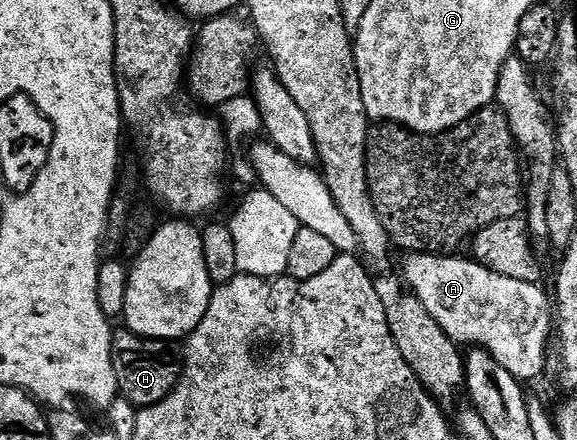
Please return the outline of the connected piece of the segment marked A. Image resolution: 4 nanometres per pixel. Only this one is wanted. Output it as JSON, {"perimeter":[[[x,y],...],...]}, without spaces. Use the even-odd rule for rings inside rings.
{"perimeter":[[[414,252],[406,255],[403,279],[410,292],[414,292],[427,306],[431,318],[443,326],[443,330],[458,346],[484,348],[515,377],[516,380],[528,382],[533,380],[545,368],[545,359],[549,356],[549,335],[555,332],[555,308],[551,296],[541,289],[540,283],[519,282],[503,274],[495,274],[472,258],[460,260],[457,254],[430,254]]]}

